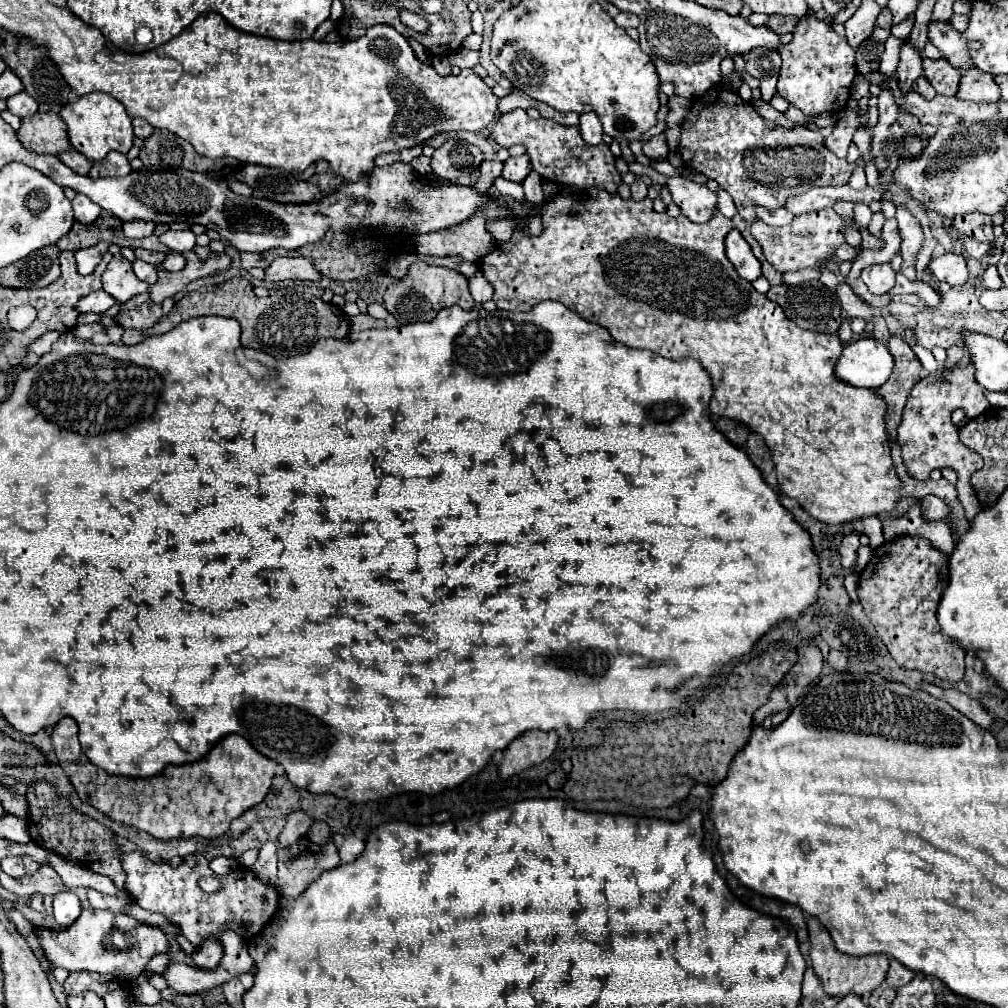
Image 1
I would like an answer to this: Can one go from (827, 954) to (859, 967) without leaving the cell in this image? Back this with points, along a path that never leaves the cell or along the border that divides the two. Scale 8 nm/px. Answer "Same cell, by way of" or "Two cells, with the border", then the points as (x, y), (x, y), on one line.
Same cell, by way of (843, 963)

